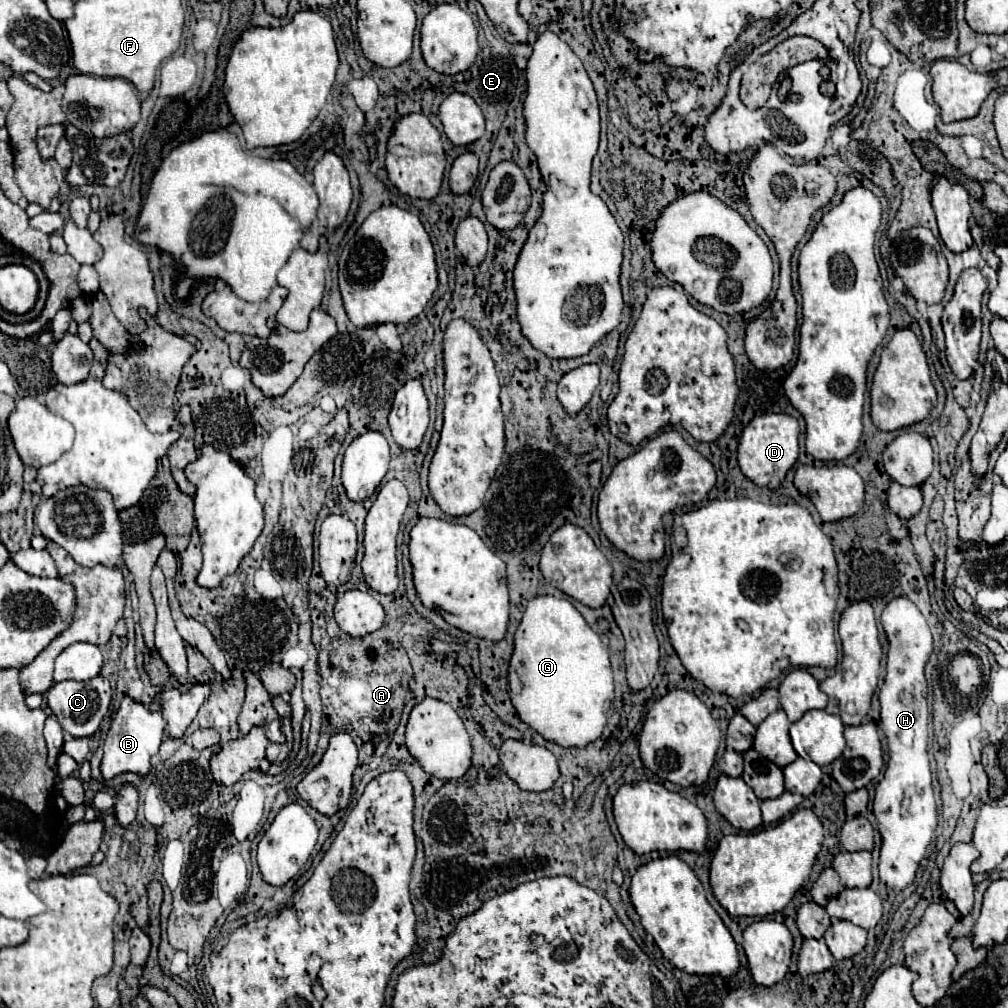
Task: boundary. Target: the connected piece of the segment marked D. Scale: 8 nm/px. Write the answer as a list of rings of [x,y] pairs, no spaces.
[[[763,414],[753,418],[739,440],[739,468],[757,486],[783,482],[799,458],[799,422],[789,414]]]

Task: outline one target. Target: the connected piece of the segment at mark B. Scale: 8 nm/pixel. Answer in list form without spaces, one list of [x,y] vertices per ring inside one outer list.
[[[125,696],[119,712],[113,718],[111,730],[107,732],[107,740],[103,746],[103,750],[105,750],[105,756],[101,760],[103,778],[111,780],[123,772],[147,776],[151,770],[151,758],[159,750],[159,744],[163,738],[163,728],[165,728],[165,722],[163,722],[163,716],[159,712],[151,712],[143,704],[137,704],[129,696]]]

